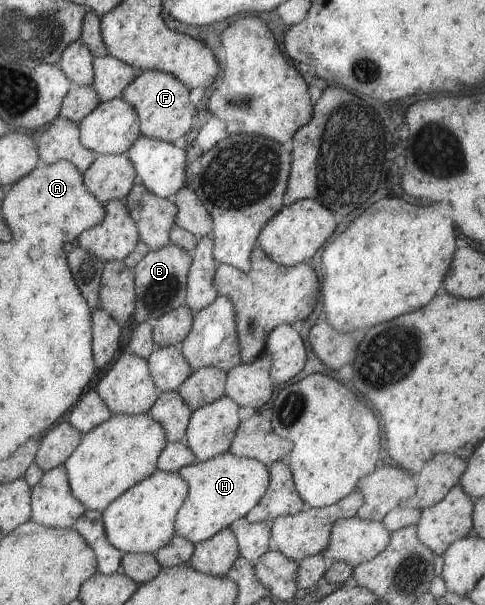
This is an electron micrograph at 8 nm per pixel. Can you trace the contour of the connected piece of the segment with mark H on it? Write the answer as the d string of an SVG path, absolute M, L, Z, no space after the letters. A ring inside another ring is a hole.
M228 450L205 461L181 467L177 474L188 486L187 496L174 518L174 534L193 544L244 517L260 500L268 485L268 467L255 459L232 455Z

